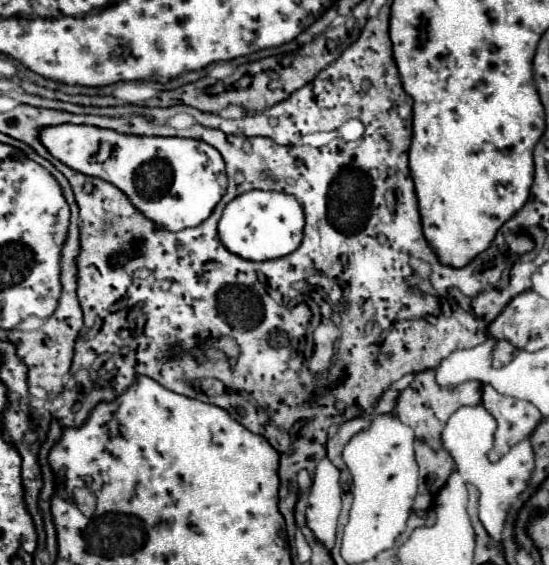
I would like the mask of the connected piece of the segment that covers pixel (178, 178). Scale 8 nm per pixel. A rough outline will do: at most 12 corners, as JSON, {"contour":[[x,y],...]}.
{"contour":[[77,124],[39,140],[161,230],[207,220],[227,190],[201,140]]}

